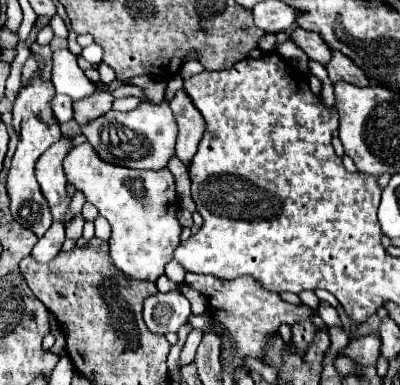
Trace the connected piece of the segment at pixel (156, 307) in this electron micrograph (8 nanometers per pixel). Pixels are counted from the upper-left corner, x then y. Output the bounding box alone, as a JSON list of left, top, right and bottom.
[143,292,191,334]

